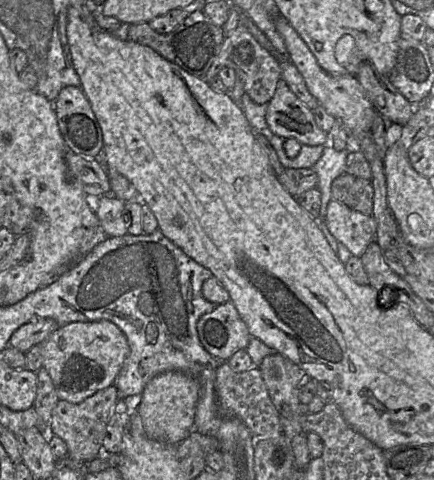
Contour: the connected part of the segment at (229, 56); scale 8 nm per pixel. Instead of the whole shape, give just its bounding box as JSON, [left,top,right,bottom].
[201,24,281,104]

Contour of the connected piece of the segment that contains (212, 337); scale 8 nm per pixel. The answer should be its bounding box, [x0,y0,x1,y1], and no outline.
[197,300,252,361]

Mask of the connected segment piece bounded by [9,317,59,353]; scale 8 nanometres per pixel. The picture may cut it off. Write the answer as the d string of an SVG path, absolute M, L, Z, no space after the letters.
M35 318L17 328L9 339L9 346L26 353L36 344L41 344L59 324L51 318Z

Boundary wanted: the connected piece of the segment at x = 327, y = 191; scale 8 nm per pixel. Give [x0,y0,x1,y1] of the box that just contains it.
[312,144,348,220]

